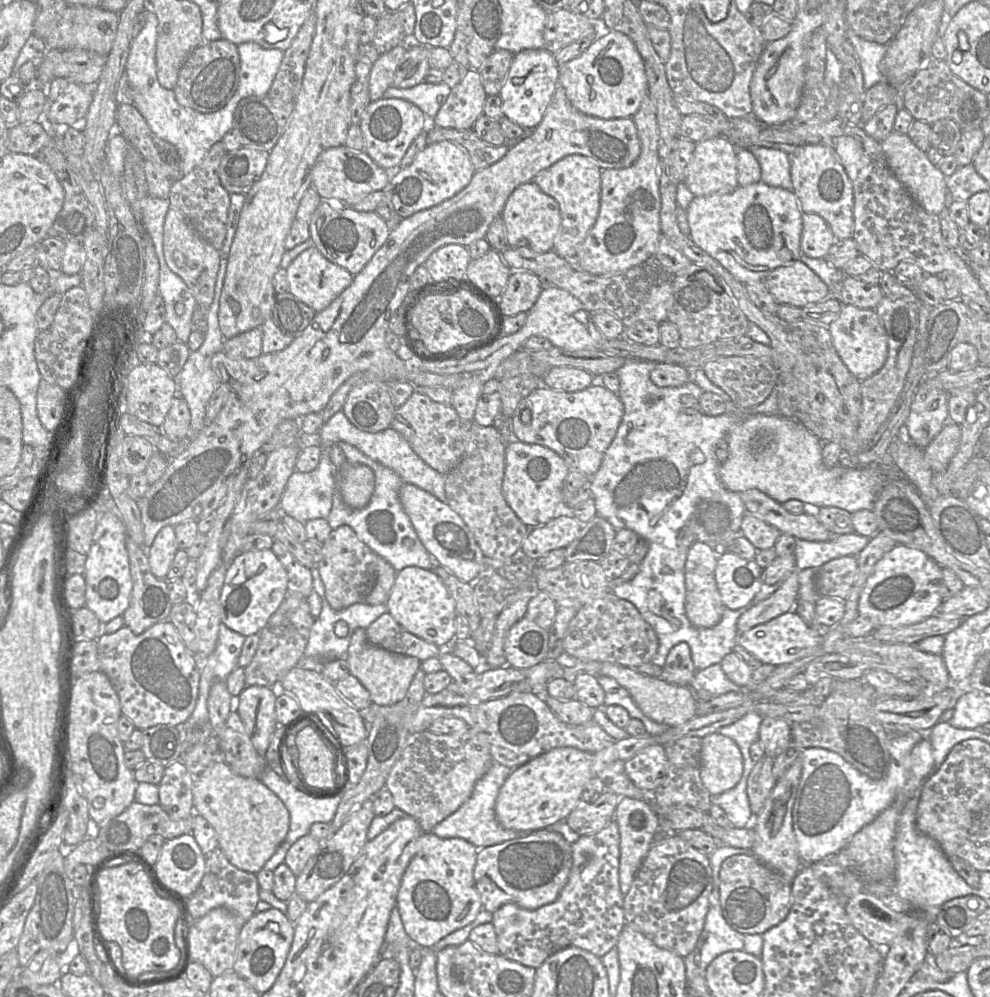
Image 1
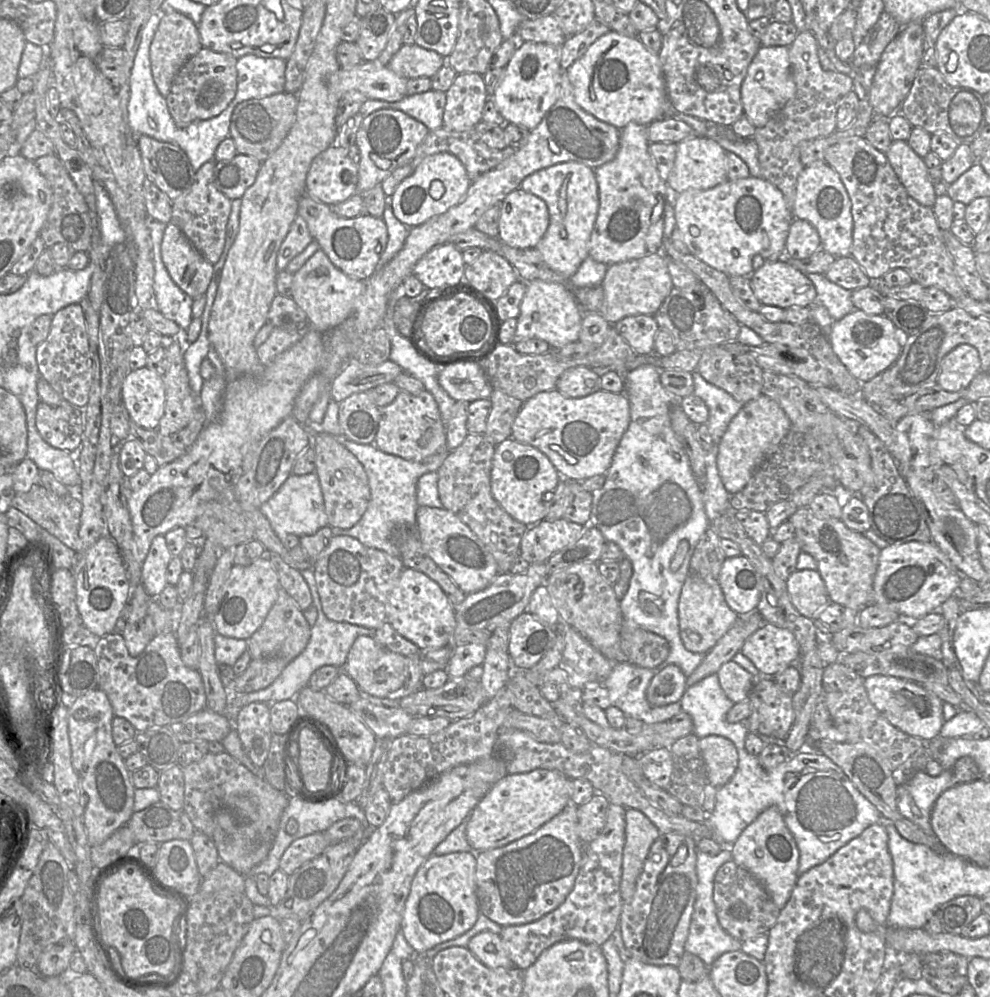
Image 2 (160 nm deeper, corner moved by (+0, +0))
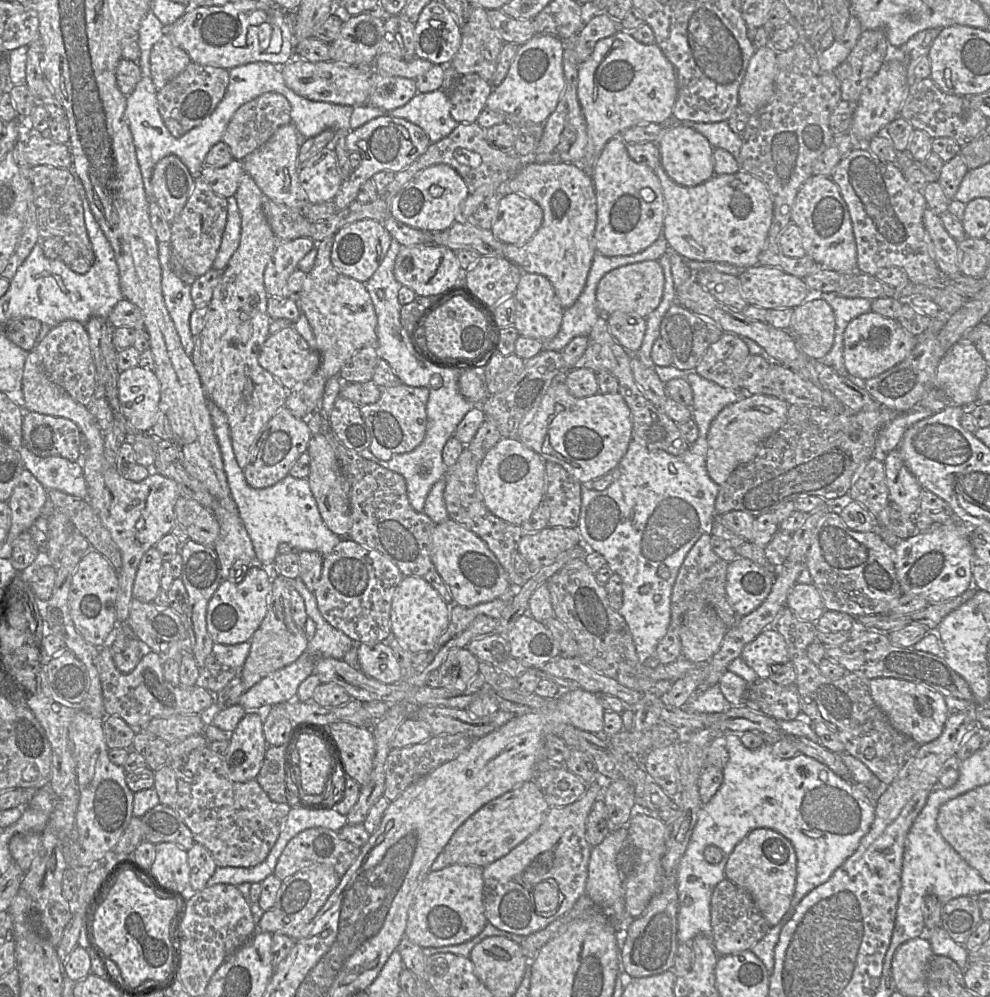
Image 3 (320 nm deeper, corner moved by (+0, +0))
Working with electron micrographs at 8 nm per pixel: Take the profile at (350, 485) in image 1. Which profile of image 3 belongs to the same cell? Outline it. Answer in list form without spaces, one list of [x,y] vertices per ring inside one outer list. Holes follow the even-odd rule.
[[[322,433],[312,435],[307,452],[310,456],[308,481],[325,525],[337,536],[348,537],[352,526],[349,485],[340,468],[333,448]]]

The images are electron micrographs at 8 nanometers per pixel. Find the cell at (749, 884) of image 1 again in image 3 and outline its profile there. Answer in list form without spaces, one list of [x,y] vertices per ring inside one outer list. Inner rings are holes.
[[[727,878],[719,882],[711,897],[711,940],[719,956],[750,950],[771,928],[747,891]]]

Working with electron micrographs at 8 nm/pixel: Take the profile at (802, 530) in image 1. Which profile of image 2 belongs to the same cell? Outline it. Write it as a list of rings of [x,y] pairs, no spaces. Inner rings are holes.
[[[807,507],[798,508],[789,518],[802,551],[817,562],[829,600],[844,608],[862,610],[873,602],[873,581],[881,549],[863,533],[849,529],[841,519],[819,519]]]

